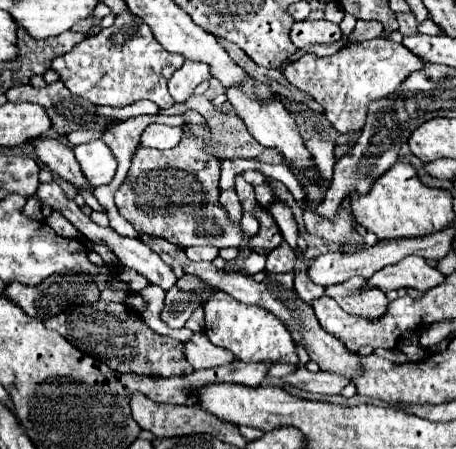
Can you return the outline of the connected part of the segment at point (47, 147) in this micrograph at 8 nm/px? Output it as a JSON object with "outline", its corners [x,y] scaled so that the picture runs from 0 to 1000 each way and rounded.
{"outline":[[[79,310],[75,323],[79,323],[83,354],[101,372],[110,372],[110,381],[127,385],[136,399],[145,399],[167,416],[189,416],[202,425],[189,394],[180,390],[180,376],[162,350],[162,336],[149,323],[136,323],[123,310]]]}

